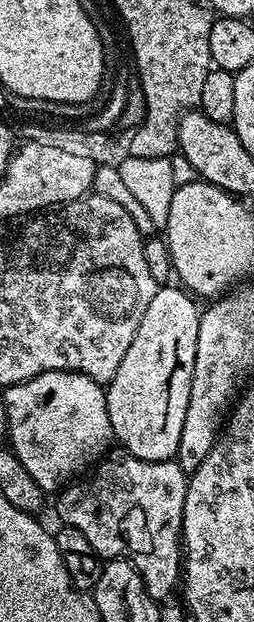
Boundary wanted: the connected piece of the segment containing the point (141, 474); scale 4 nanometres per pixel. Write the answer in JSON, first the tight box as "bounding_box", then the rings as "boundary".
{"bounding_box":[56,452,189,604],"boundary":[[[127,452],[121,455],[121,458],[105,457],[87,476],[59,491],[60,499],[56,502],[59,521],[70,528],[78,528],[101,559],[127,558],[142,576],[150,597],[164,604],[175,590],[177,593],[182,582],[182,531],[189,475],[175,460],[147,462]]]}

